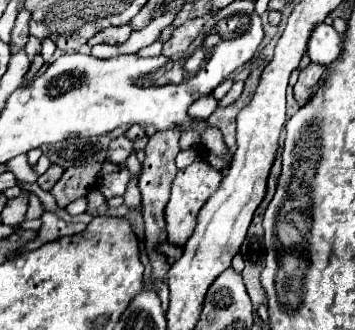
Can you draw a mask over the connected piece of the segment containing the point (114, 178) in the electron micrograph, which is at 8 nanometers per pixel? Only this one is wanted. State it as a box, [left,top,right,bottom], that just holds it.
[97,166,133,200]

